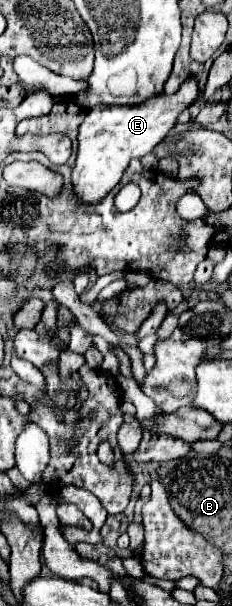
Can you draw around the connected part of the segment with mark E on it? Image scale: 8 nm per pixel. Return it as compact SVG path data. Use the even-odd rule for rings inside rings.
M189 77L173 95L159 93L139 105L99 105L89 109L85 121L79 127L79 153L71 177L77 197L85 203L101 201L121 181L129 161L133 157L141 159L143 155L151 153L151 149L175 127L179 113L189 109L197 97L199 83L195 77Z

